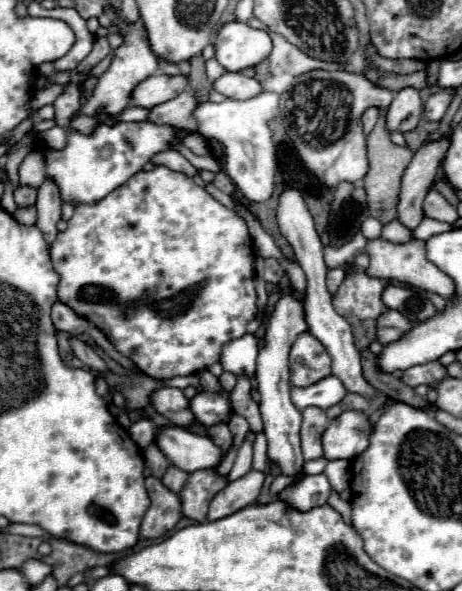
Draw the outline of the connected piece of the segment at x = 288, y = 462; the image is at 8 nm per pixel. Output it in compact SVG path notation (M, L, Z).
M285 288L279 292L279 300L273 306L273 312L269 316L269 324L263 336L265 346L259 348L257 358L257 390L261 394L259 408L261 418L265 426L267 436L267 456L271 462L275 462L283 476L295 476L297 480L305 478L303 472L303 454L299 444L299 428L301 428L301 412L291 400L291 380L289 380L289 350L299 334L307 330L305 324L305 310L303 304L293 296L291 288Z

